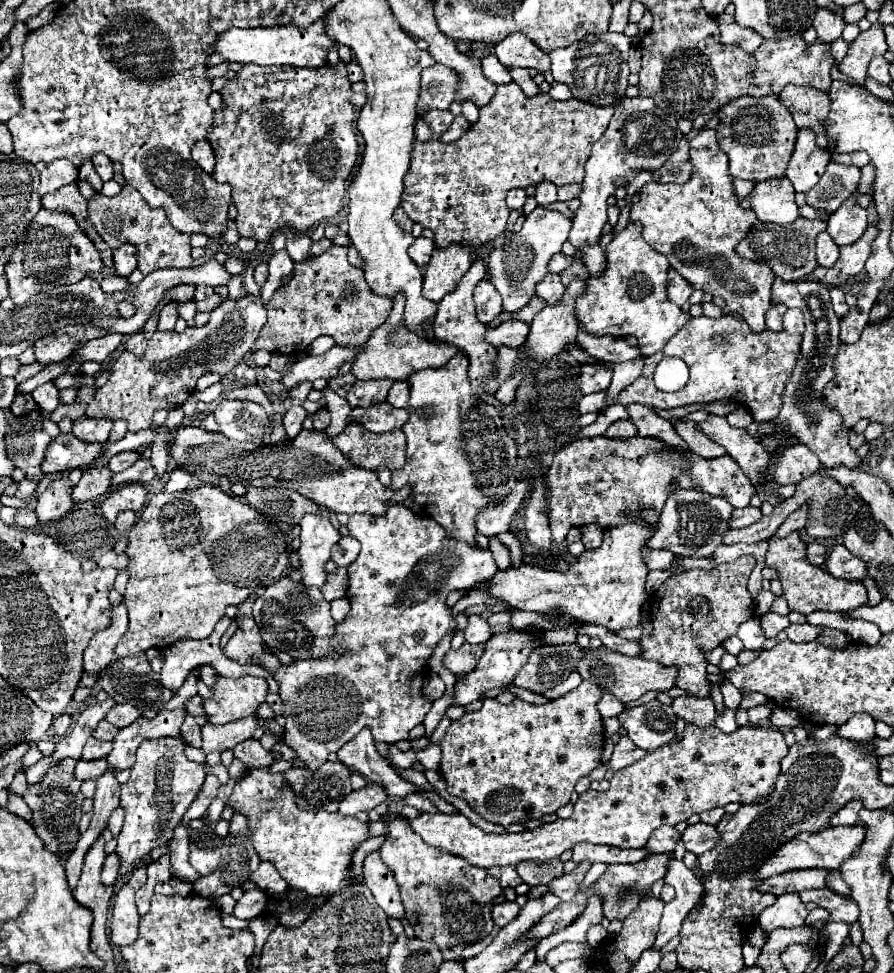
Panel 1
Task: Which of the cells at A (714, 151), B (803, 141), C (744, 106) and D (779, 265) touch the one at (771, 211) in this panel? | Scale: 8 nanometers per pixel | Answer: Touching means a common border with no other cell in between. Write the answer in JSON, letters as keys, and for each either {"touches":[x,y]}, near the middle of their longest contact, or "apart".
{"A":{"touches":[754,213]},"B":{"touches":[791,183]},"C":{"touches":[768,179]},"D":{"touches":[778,224]}}

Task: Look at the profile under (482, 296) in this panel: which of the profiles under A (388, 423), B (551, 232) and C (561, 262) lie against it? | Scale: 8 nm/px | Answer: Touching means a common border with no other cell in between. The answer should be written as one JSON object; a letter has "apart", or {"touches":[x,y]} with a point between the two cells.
{"A":"apart","B":{"touches":[497,292]},"C":"apart"}

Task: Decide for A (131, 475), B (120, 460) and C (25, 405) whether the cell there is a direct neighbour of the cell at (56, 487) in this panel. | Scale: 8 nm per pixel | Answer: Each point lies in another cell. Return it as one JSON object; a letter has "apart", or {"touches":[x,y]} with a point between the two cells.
{"A":"apart","B":"apart","C":"apart"}

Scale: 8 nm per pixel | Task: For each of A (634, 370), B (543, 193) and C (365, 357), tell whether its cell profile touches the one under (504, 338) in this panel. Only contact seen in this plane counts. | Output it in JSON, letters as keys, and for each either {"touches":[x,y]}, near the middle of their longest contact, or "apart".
{"A":"apart","B":"apart","C":"apart"}

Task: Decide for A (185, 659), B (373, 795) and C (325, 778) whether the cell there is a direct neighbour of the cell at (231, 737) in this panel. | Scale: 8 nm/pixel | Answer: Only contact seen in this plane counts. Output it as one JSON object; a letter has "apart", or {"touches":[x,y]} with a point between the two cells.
{"A":"apart","B":"apart","C":"apart"}

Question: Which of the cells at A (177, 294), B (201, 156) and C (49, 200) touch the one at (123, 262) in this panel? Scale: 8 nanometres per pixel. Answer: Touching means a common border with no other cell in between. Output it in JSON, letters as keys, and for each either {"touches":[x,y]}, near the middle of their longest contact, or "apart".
{"A":"apart","B":"apart","C":{"touches":[112,257]}}

